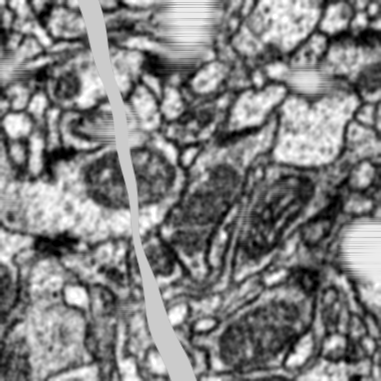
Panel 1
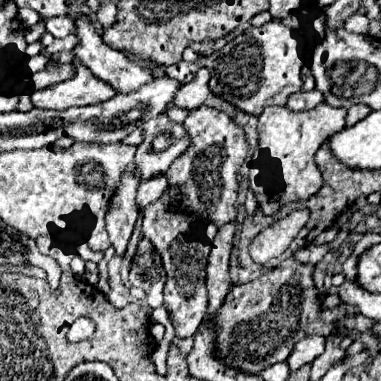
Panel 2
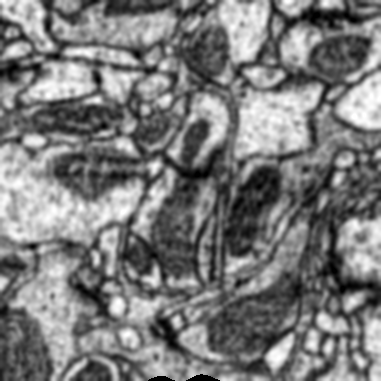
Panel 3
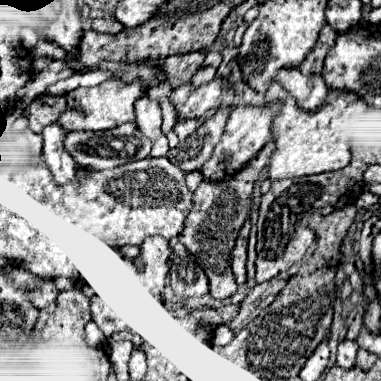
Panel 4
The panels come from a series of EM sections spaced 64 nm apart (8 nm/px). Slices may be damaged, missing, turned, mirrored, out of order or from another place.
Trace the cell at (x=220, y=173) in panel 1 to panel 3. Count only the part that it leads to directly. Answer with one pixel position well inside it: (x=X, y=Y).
(x=176, y=214)

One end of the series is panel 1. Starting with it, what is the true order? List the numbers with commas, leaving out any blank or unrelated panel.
1, 4, 3, 2

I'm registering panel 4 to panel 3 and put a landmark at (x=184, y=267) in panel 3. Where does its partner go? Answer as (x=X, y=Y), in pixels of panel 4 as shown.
(x=224, y=278)

